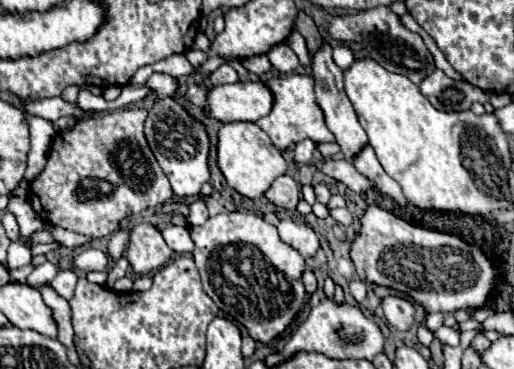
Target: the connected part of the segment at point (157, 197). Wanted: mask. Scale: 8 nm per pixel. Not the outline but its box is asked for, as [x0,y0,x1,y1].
[31,108,173,238]

